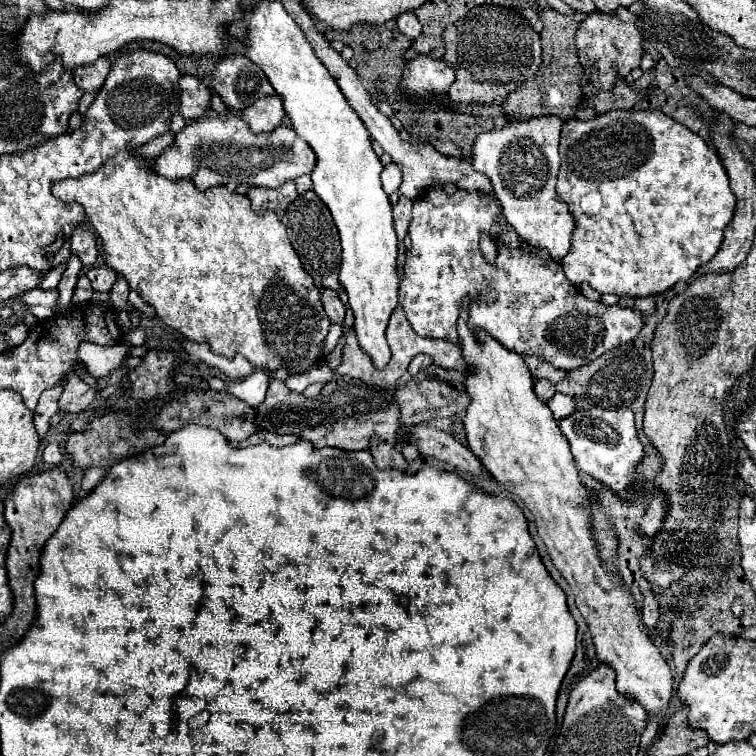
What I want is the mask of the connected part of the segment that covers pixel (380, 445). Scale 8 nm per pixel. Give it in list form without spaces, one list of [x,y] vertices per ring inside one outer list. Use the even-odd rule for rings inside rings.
[[[371,436],[371,446],[369,446],[369,452],[373,454],[375,458],[375,466],[379,470],[387,468],[387,466],[397,466],[399,470],[407,470],[409,464],[405,462],[403,454],[397,450],[395,444],[389,444],[385,440],[379,440],[377,436]]]

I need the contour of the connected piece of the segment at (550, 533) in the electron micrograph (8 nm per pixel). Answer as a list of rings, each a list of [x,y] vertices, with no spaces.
[[[471,296],[463,298],[457,320],[459,348],[467,362],[463,388],[471,398],[463,422],[469,448],[493,478],[517,494],[531,510],[551,562],[575,594],[575,604],[593,636],[597,658],[617,672],[617,690],[639,700],[649,716],[665,712],[673,696],[671,670],[649,640],[631,592],[595,556],[595,540],[591,540],[591,528],[587,528],[585,518],[587,510],[579,506],[587,498],[587,488],[579,480],[567,438],[559,430],[549,406],[535,396],[533,376],[523,356],[503,348],[485,330],[469,328],[469,304],[473,300]]]

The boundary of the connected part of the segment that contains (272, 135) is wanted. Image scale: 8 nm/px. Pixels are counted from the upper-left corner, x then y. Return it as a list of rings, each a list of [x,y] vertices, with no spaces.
[[[237,114],[203,116],[175,134],[169,148],[165,148],[151,164],[153,172],[167,180],[191,180],[197,190],[205,192],[215,186],[267,186],[279,188],[287,180],[311,174],[315,168],[315,152],[289,126],[277,126],[269,134],[255,134],[249,124]]]

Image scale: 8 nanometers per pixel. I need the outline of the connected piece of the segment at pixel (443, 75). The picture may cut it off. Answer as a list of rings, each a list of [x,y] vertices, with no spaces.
[[[417,56],[407,64],[405,78],[401,80],[401,88],[419,96],[423,96],[427,90],[435,94],[447,94],[453,80],[455,80],[455,72],[443,60]]]

